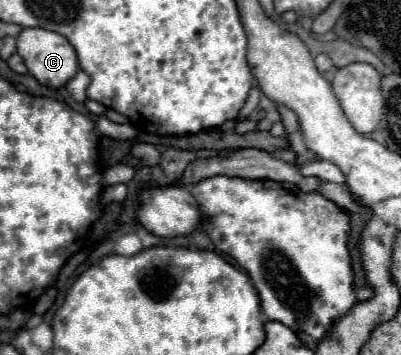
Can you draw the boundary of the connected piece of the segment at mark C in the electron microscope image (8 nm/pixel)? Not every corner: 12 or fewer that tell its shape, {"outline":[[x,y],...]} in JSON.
{"outline":[[22,29],[18,55],[48,89],[78,73],[74,47],[48,29]]}

